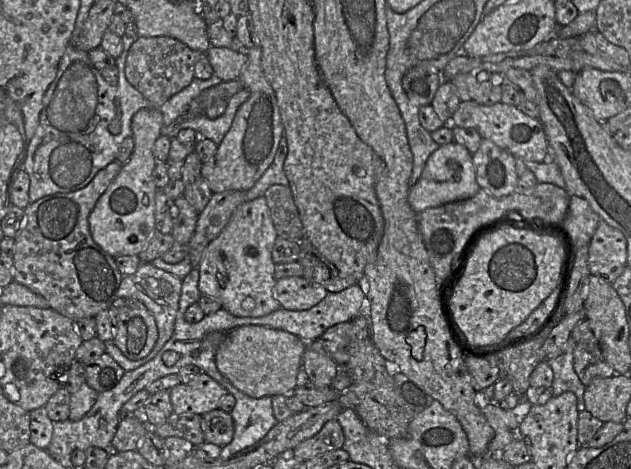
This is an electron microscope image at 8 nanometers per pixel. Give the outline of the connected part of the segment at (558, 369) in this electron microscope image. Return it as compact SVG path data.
M569 337L564 345L562 353L548 362L553 371L553 397L564 392L572 392L577 397L577 408L579 412L585 411L584 392L586 386L582 384L574 370L574 340Z

